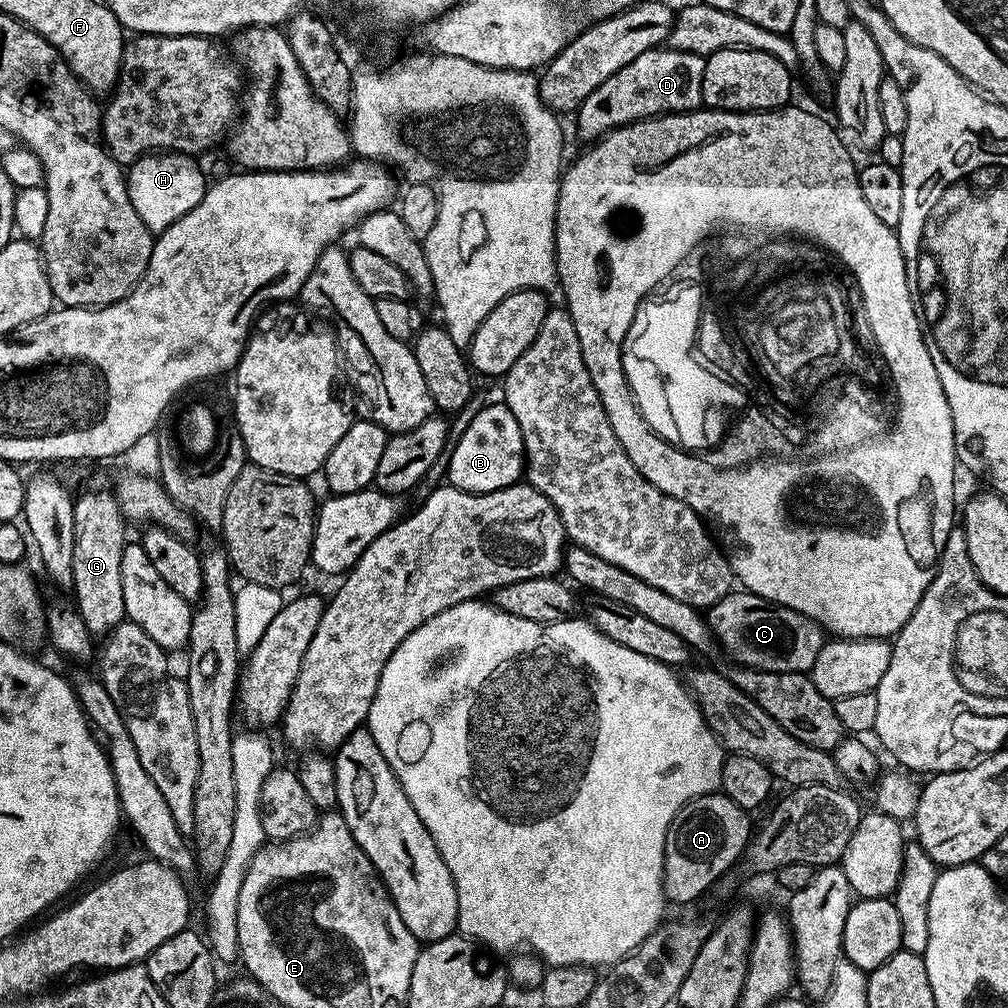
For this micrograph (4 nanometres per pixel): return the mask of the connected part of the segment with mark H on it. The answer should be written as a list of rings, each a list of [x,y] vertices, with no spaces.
[[[157,150],[140,157],[127,169],[128,197],[134,210],[138,210],[138,218],[142,218],[142,222],[152,233],[165,232],[174,222],[178,222],[178,218],[190,214],[190,210],[194,210],[194,206],[198,206],[198,202],[202,202],[206,183],[204,184],[204,176],[200,173],[199,166],[192,160],[195,159],[191,155],[181,154],[175,150]]]

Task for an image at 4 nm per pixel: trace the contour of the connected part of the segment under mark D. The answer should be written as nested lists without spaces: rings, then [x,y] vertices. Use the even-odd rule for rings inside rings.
[[[661,46],[651,48],[646,54],[638,54],[630,66],[622,66],[618,74],[613,74],[611,78],[606,78],[590,98],[581,102],[580,107],[574,113],[576,128],[580,131],[580,136],[584,142],[592,142],[604,136],[608,132],[613,132],[615,128],[621,128],[623,124],[632,124],[635,120],[651,118],[657,114],[671,114],[674,112],[690,112],[699,109],[704,104],[702,94],[702,78],[704,77],[705,57],[689,52],[680,52],[676,48]]]

